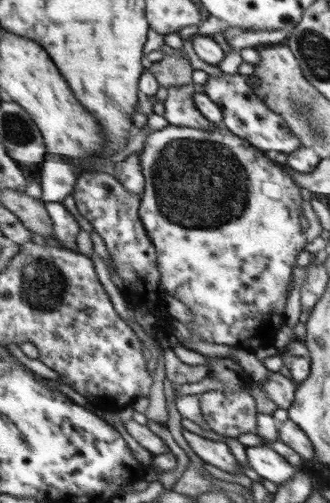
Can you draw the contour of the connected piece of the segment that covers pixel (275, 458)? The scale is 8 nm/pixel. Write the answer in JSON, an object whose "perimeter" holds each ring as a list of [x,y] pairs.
{"perimeter":[[[268,444],[246,447],[247,461],[263,479],[276,485],[290,482],[298,474],[299,467],[275,452]]]}

